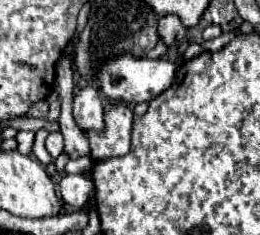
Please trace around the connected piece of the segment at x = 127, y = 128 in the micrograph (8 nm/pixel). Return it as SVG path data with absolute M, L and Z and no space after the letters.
M114 104L104 114L104 132L88 132L92 158L124 156L132 144L132 110L126 104Z

